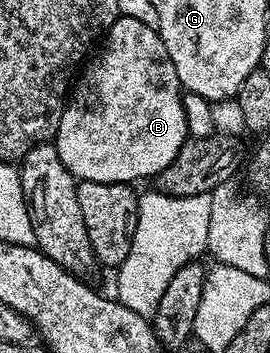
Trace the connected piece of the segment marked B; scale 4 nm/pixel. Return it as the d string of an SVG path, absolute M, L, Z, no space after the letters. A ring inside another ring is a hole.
M118 16L102 37L102 44L103 49L90 57L91 65L89 60L82 69L83 77L81 72L66 101L53 141L55 149L76 181L131 184L146 176L154 178L177 158L181 146L189 138L183 109L185 92L177 78L177 70L173 70L173 58L169 58L169 50L165 50L165 42L156 29L128 16Z

